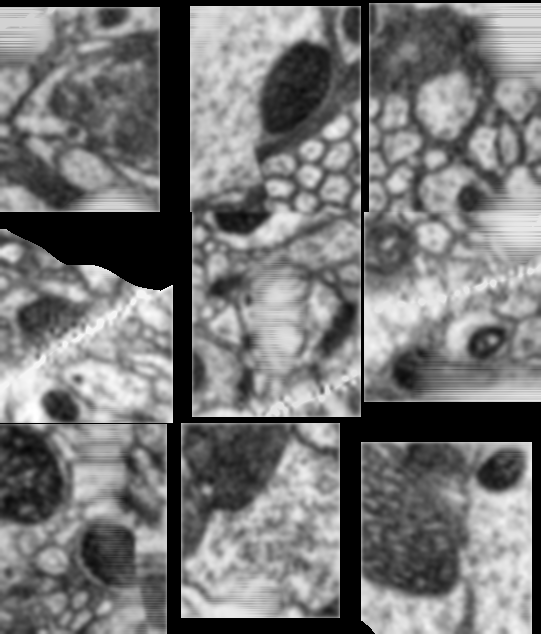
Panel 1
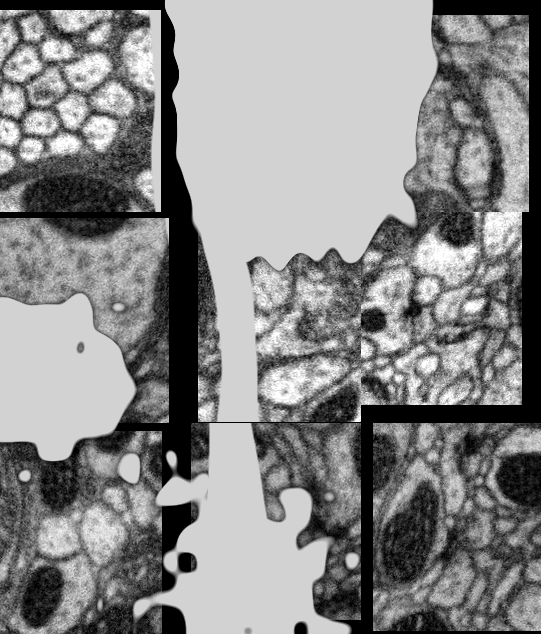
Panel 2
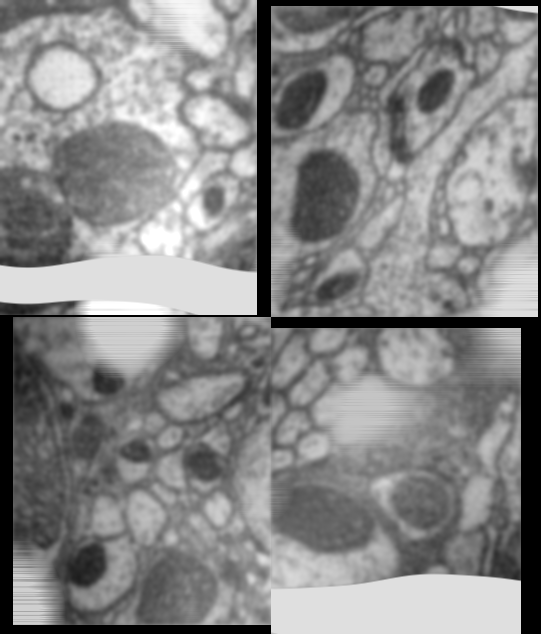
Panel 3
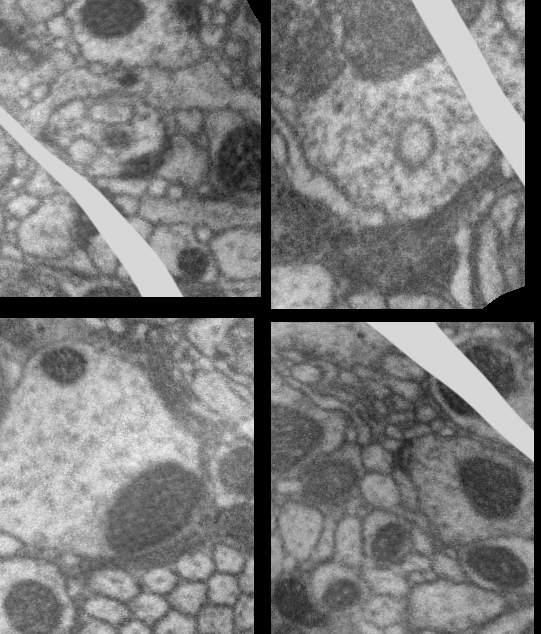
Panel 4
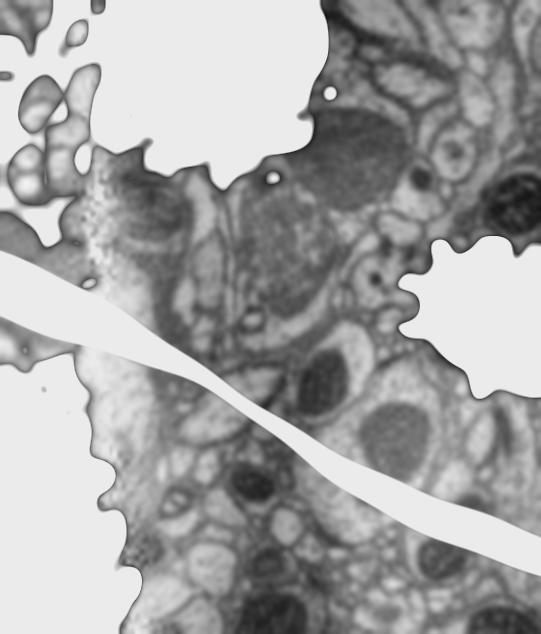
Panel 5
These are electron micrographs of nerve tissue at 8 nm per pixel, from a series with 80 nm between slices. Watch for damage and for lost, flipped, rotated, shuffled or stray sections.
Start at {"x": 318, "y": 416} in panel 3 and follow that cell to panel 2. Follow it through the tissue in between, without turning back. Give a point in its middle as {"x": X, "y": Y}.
{"x": 73, "y": 110}

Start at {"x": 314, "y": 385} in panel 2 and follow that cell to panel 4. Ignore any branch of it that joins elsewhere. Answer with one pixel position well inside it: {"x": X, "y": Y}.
{"x": 445, "y": 605}

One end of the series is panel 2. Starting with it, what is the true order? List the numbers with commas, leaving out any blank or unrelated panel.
2, 1, 4, 5, 3

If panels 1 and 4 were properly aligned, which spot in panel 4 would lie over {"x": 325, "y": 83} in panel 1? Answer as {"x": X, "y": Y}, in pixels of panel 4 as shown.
{"x": 193, "y": 511}

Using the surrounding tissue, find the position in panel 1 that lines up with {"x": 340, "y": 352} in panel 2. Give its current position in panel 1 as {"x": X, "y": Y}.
{"x": 45, "y": 70}

